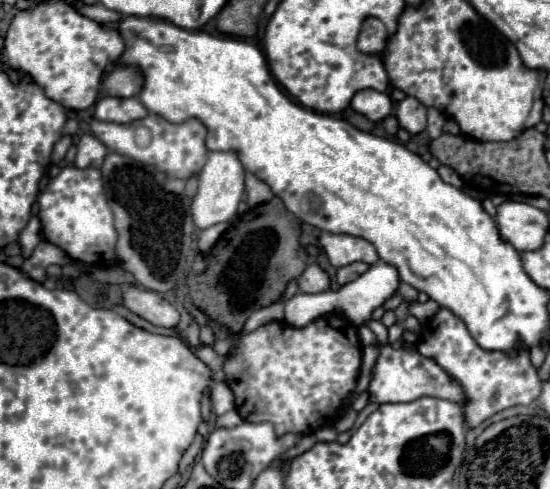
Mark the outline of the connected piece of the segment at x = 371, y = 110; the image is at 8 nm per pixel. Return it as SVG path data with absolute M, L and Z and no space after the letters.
M361 90L353 96L351 108L363 116L367 116L371 122L381 122L393 112L393 100L385 92L377 90Z

